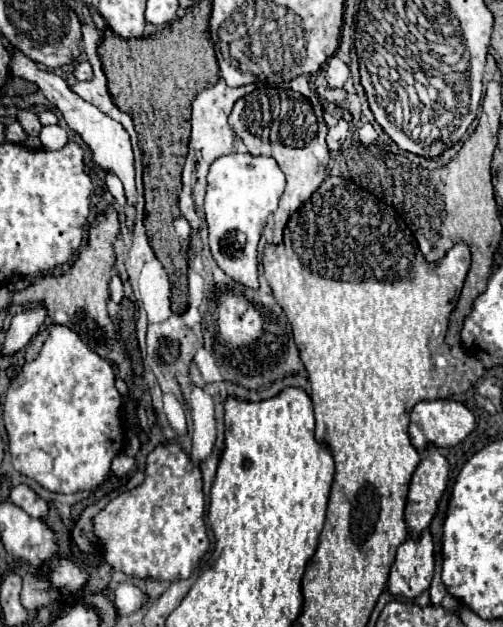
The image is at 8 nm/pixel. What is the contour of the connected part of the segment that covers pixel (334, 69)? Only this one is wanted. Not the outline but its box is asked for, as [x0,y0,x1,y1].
[326,55,350,87]

